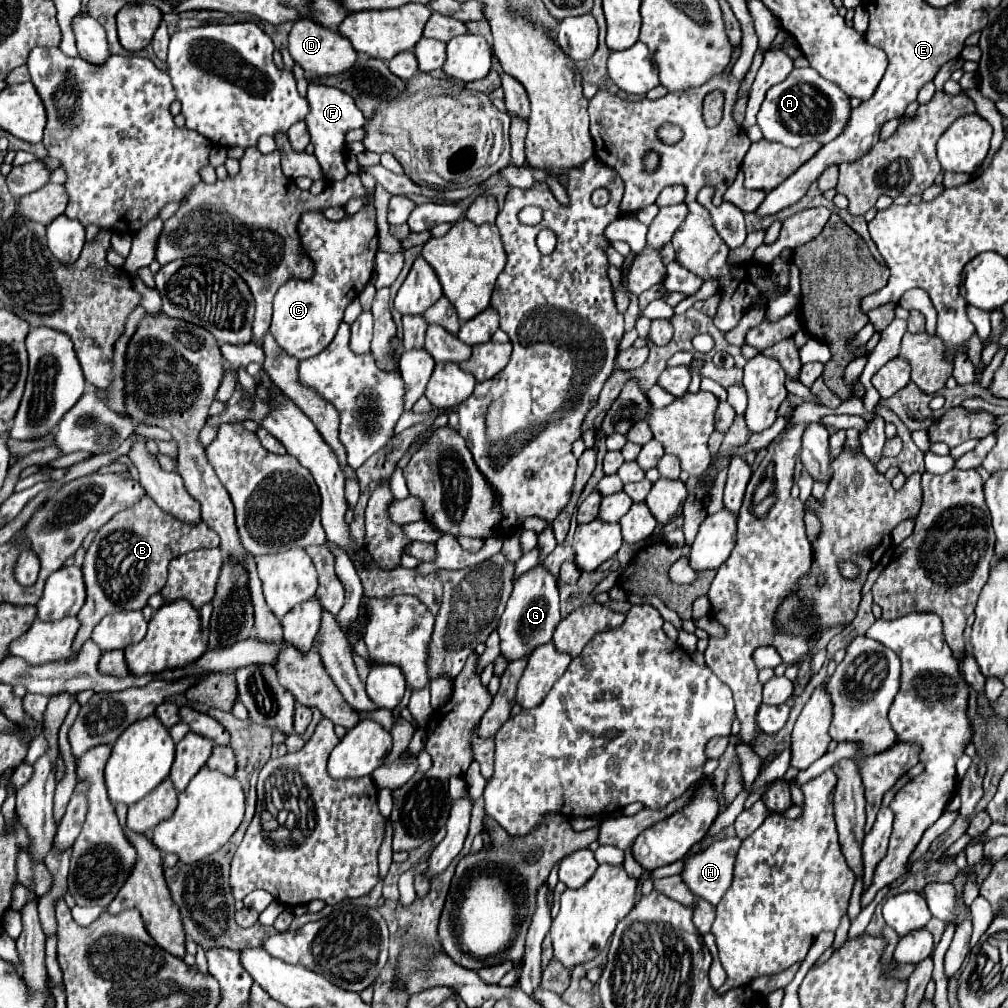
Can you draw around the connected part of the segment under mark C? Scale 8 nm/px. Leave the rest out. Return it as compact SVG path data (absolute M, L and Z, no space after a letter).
M363 205L355 215L345 215L341 221L329 221L323 213L305 213L299 235L305 253L315 263L315 275L309 281L291 279L285 283L285 293L274 297L269 331L287 355L309 359L333 341L345 307L363 291L373 273L377 253L375 205Z

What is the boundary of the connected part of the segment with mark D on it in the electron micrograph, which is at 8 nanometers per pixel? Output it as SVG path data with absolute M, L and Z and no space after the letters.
M299 19L295 21L291 33L289 33L289 53L295 59L295 63L299 63L305 71L313 71L319 77L325 75L339 75L347 69L351 69L355 65L357 53L351 47L351 43L341 37L337 31L329 31L323 25L317 25L311 19Z

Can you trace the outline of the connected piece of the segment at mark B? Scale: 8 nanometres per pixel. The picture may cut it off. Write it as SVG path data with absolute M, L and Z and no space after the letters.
M143 497L139 505L133 505L131 509L125 509L117 513L107 525L103 525L91 547L85 553L83 561L83 579L87 587L87 599L81 611L77 613L77 619L81 621L81 627L77 631L77 637L73 641L73 653L77 653L83 643L91 637L93 627L109 613L119 611L131 611L131 609L143 609L147 605L147 599L161 591L161 587L167 581L167 565L173 557L179 557L187 551L195 551L201 547L217 547L219 537L207 529L205 523L201 525L183 525L181 521L175 521L175 517L163 513L151 497Z

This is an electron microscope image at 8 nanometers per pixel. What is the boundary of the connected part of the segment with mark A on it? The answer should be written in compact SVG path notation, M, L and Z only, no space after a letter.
M811 67L793 69L785 81L767 91L767 97L757 113L757 125L765 139L783 143L787 147L799 147L807 141L829 143L843 131L849 111L849 97L837 85L831 85L831 81L823 79Z

